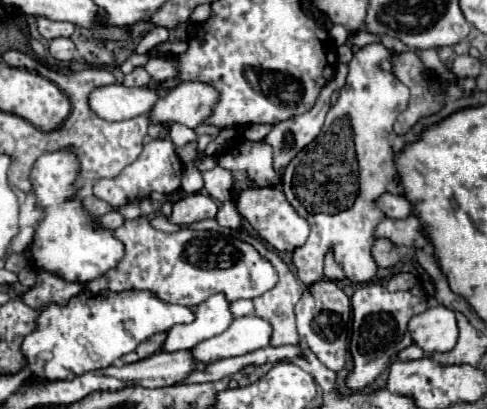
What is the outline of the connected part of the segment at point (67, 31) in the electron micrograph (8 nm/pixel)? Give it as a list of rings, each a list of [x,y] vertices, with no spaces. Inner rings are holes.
[[[37,18],[37,26],[39,32],[45,40],[53,40],[53,38],[69,38],[75,30],[75,26],[71,22],[51,22],[47,18]]]

